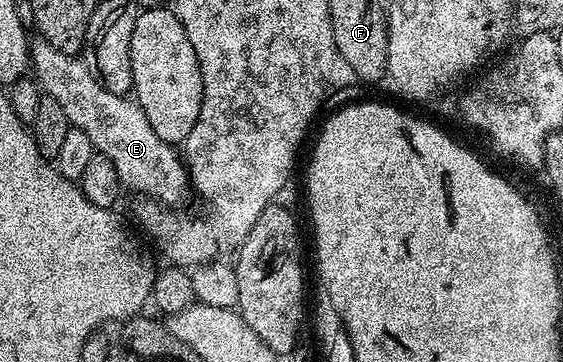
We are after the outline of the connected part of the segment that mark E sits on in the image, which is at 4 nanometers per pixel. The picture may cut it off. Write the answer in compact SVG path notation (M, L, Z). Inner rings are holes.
M41 38L35 39L30 46L32 76L39 89L56 98L68 122L88 134L95 153L116 166L119 183L166 206L180 203L188 193L189 173L179 149L157 136L137 100L129 95L112 94L102 85L91 65L78 59L82 58L56 50L56 46Z

